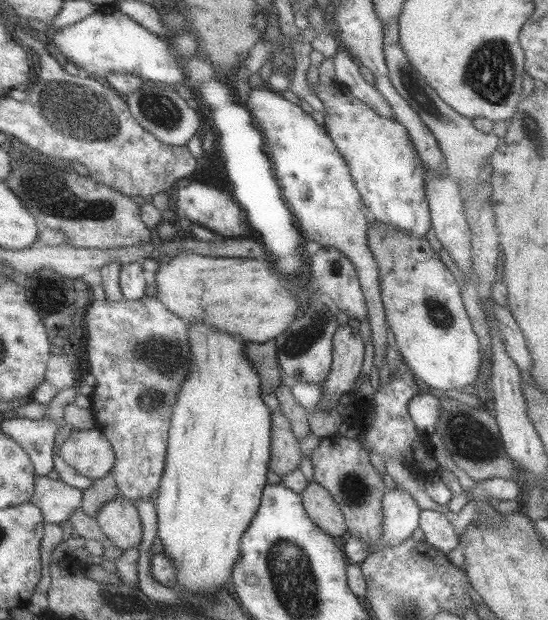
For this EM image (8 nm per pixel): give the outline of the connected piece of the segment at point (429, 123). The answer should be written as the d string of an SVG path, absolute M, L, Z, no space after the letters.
M397 17L391 21L383 36L385 65L388 69L389 81L393 85L394 90L400 95L409 106L418 113L418 118L422 120L422 124L430 129L434 139L437 140L440 147L443 161L447 174L457 183L465 181L466 184L478 184L479 173L483 169L483 163L487 161L489 155L496 149L499 137L493 132L488 134L481 133L478 129L474 129L470 120L462 115L456 114L453 109L442 102L436 92L426 84L426 81L416 70L410 60L406 60L402 45L398 43L397 34Z

